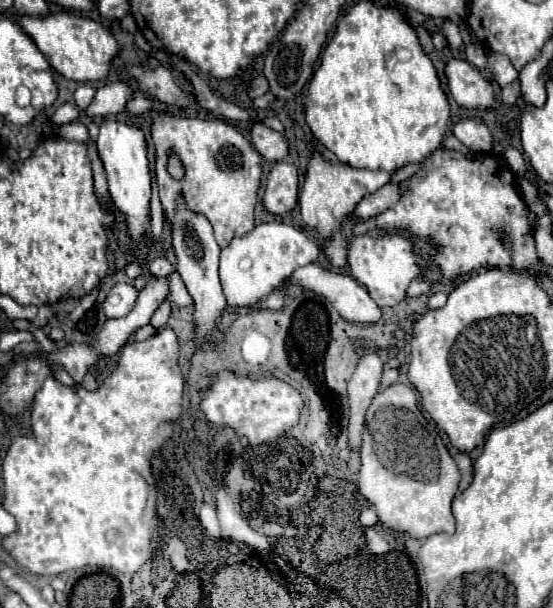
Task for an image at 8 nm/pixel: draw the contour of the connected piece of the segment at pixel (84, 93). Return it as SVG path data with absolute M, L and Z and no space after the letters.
M79 85L77 91L73 93L73 97L75 97L75 105L77 105L81 111L85 111L85 109L91 105L93 97L95 97L95 89L89 87L89 85Z

